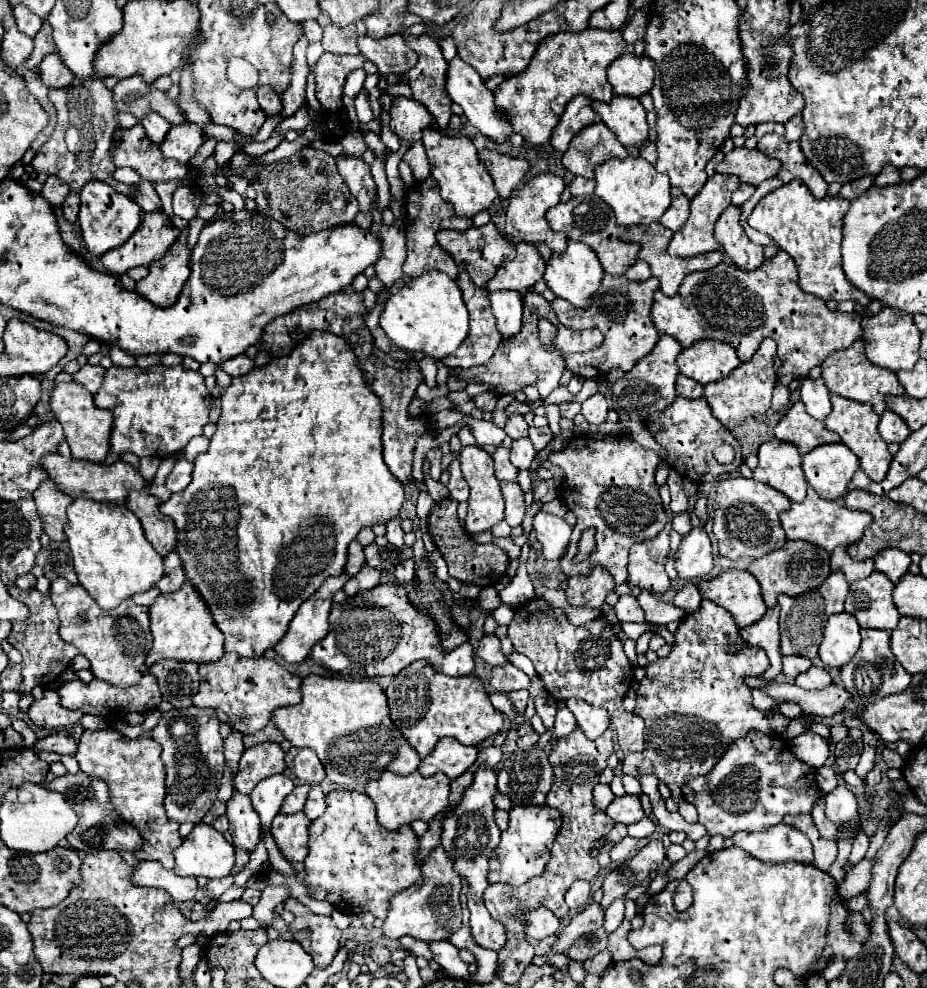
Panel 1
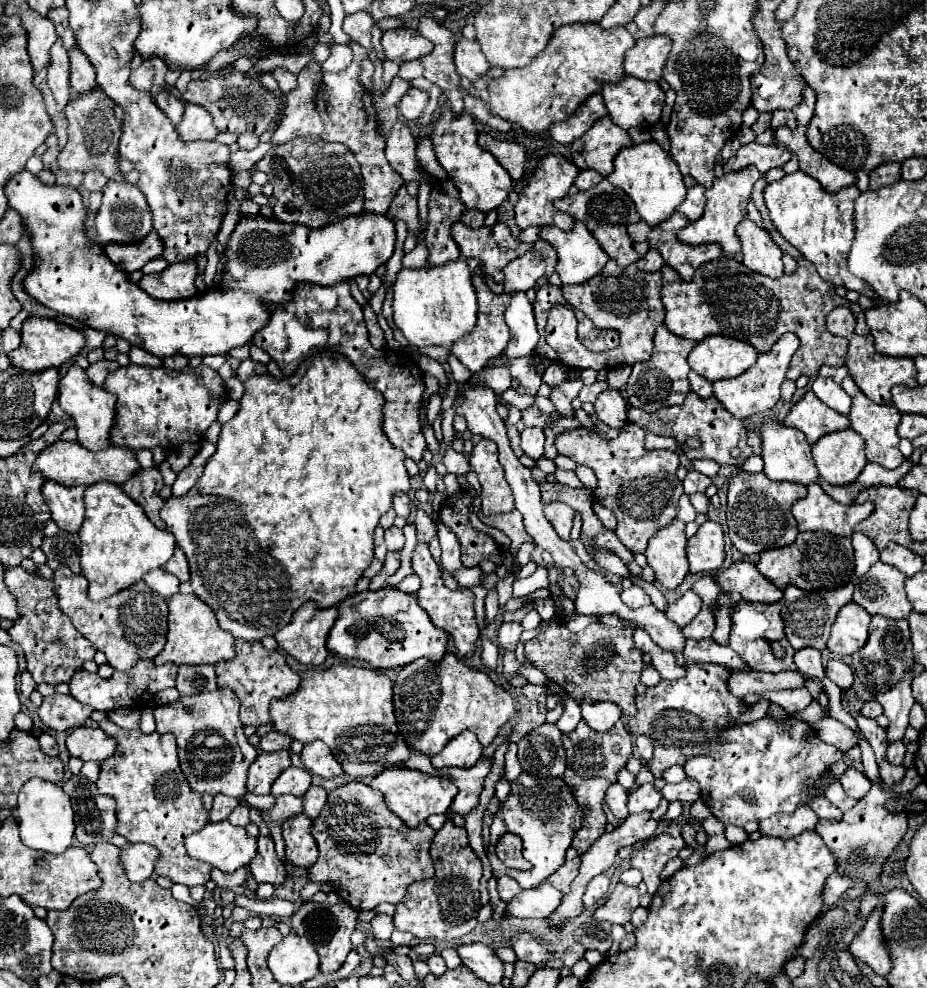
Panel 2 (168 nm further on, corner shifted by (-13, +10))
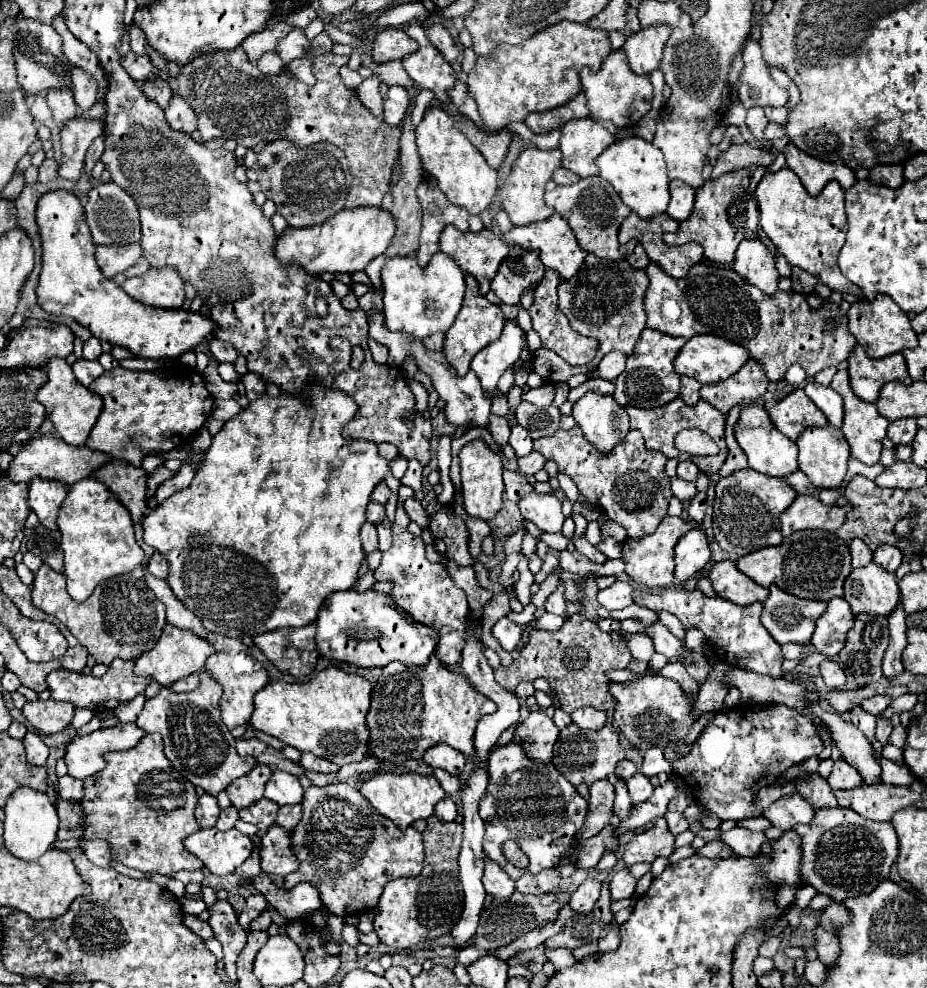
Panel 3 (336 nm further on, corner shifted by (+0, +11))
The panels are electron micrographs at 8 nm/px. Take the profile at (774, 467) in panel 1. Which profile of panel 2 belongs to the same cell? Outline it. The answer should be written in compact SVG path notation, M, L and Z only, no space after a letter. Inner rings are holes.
M766 421L760 431L762 431L764 473L768 479L790 481L790 483L800 483L800 485L810 485L810 483L818 481L818 469L816 469L812 453L810 453L810 443L806 441L802 431L776 423L776 421Z

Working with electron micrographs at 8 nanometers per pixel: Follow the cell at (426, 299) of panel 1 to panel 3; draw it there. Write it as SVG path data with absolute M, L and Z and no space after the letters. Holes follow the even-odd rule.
M437 252L431 262L421 268L413 256L387 258L383 270L383 312L387 318L387 328L393 332L413 334L417 338L431 336L435 332L447 332L455 322L465 294L465 274L455 266L447 254Z

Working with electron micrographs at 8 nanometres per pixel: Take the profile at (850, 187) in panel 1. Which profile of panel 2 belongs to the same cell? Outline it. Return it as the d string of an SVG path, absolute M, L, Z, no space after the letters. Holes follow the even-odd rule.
M884 163L870 171L870 189L892 185L900 181L900 163Z

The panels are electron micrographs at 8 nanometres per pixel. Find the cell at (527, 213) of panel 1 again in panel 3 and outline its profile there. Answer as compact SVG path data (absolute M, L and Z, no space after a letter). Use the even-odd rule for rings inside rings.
M527 148L519 154L519 158L515 160L515 164L511 168L511 174L499 188L501 206L503 206L503 210L507 210L511 222L515 226L545 220L553 214L553 210L543 202L543 192L545 192L545 184L549 182L553 170L557 170L559 166L561 166L561 150L559 148L553 148L553 150Z

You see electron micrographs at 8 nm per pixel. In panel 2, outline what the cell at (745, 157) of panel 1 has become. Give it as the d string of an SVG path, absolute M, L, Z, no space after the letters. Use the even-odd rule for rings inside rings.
M748 143L738 149L738 153L724 163L724 173L744 169L748 165L754 165L760 173L766 173L772 167L782 167L790 159L790 151L778 147L778 145L758 145Z

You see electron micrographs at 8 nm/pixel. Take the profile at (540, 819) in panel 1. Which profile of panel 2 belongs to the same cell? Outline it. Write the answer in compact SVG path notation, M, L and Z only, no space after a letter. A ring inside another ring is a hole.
M522 773L518 777L518 781L512 783L512 793L500 805L500 811L494 815L494 821L490 825L490 845L488 845L486 853L492 863L494 877L510 875L520 883L522 889L536 887L548 875L552 875L560 865L564 865L566 849L570 847L574 833L580 829L580 823L582 823L582 809L576 805L570 787L562 779L534 779L526 773ZM504 833L514 833L514 835L522 837L524 859L534 865L530 871L508 869L496 857L494 845L498 843L498 839Z

